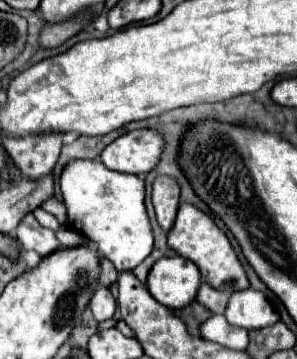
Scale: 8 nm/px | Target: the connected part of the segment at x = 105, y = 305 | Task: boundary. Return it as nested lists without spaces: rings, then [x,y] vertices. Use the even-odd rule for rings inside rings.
[[[101,287],[101,289],[91,297],[91,301],[89,301],[89,309],[93,311],[95,321],[101,323],[101,321],[107,321],[107,319],[111,319],[111,317],[115,315],[117,303],[115,303],[111,291],[105,289],[105,287]]]

